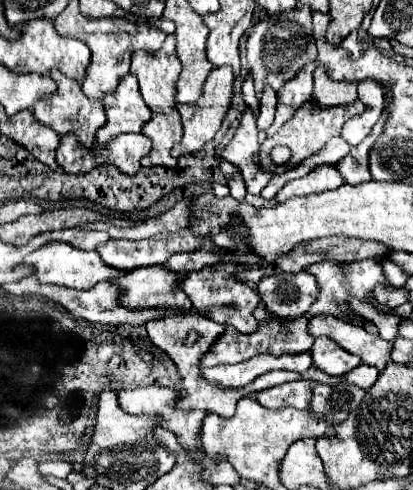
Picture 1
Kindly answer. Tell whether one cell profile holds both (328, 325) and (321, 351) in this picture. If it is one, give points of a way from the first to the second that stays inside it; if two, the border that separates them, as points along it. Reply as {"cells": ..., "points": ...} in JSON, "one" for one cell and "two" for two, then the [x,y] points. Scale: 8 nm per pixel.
{"cells":"two","points":[[314,340],[322,336],[329,338],[337,343],[340,348],[360,357],[362,362]]}

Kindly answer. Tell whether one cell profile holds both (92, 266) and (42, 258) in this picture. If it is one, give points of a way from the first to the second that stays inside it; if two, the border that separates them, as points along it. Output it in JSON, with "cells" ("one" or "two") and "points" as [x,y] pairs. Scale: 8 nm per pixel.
{"cells":"one","points":[[67,261]]}

